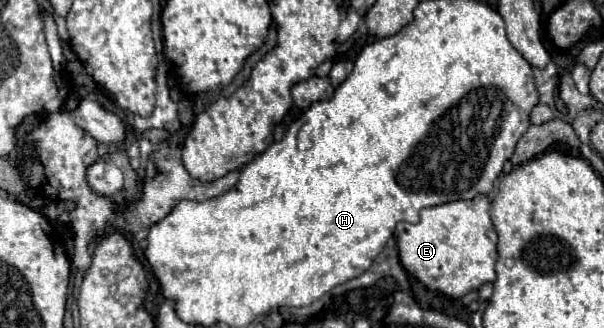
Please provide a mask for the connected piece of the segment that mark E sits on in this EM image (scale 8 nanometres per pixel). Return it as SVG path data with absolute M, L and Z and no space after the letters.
M477 195L473 201L451 201L427 207L421 209L419 217L419 223L399 223L395 229L401 265L413 277L449 297L463 297L483 283L495 281L497 233L489 217L489 201L485 195Z

